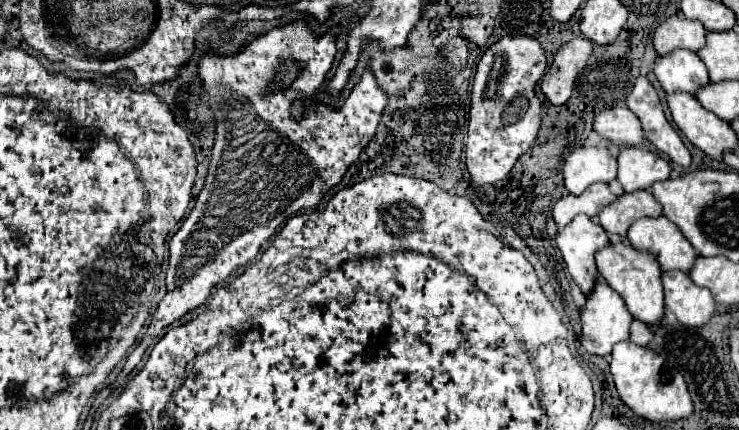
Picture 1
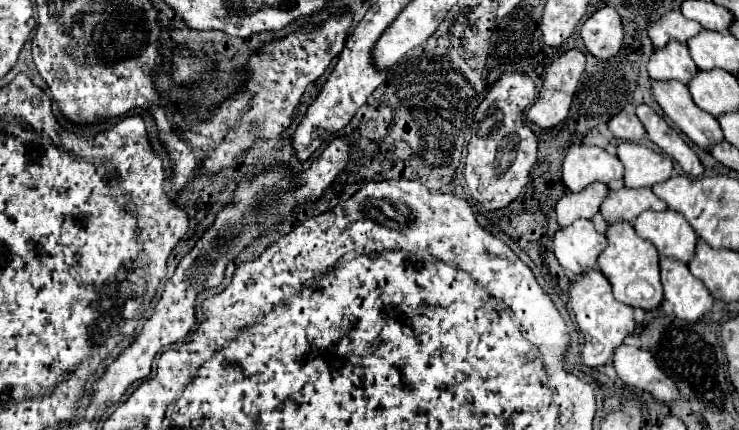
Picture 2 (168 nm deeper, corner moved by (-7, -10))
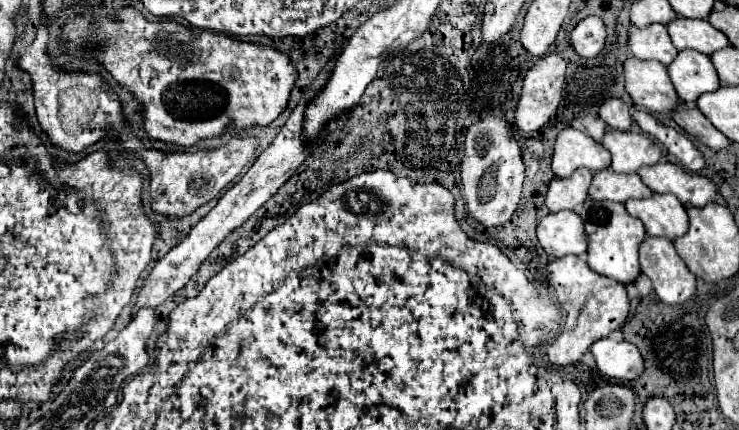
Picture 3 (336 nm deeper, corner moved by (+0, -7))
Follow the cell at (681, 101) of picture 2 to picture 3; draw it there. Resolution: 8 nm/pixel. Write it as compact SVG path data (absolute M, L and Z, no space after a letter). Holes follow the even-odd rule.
M627 57L623 61L625 73L625 91L639 105L655 113L669 113L679 97L673 89L673 83L667 75L665 65L637 57Z

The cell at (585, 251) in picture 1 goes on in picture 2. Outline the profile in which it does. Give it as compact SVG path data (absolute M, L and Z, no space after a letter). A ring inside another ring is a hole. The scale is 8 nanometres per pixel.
M576 220L554 234L554 254L560 266L574 276L596 266L600 252L608 246L604 234L596 232L590 220Z

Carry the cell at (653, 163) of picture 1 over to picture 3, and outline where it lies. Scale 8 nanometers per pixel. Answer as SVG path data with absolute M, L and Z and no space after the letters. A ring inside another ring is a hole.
M607 131L601 145L611 153L615 173L637 173L643 165L655 165L661 159L661 147L647 133Z

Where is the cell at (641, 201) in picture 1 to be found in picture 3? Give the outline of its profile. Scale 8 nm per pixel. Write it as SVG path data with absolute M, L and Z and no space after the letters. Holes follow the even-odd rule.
M611 169L599 171L597 175L593 175L591 187L589 187L589 197L597 199L597 201L617 201L617 203L625 203L627 199L645 199L651 197L653 191L641 181L641 177L637 173L633 175L617 175Z

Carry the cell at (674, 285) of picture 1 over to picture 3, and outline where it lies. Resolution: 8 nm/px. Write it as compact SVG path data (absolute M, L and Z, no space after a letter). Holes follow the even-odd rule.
M647 237L639 247L641 271L651 277L657 297L667 305L681 305L695 293L697 277L687 269L669 239Z

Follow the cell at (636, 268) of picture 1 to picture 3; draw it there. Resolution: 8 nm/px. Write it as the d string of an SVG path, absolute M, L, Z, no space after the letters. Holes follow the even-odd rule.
M585 199L579 215L585 223L585 231L589 239L587 265L595 273L617 279L623 285L629 285L631 281L635 281L637 275L641 273L637 253L639 253L641 241L645 239L643 223L637 217L629 215L625 205L609 203L609 201L595 201L595 199Z

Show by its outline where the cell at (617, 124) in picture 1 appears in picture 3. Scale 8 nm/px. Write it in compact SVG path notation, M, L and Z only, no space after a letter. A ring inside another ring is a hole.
M607 99L601 107L599 107L599 115L601 119L611 127L611 129L619 129L619 131L627 131L633 123L631 115L629 115L629 107L623 99Z

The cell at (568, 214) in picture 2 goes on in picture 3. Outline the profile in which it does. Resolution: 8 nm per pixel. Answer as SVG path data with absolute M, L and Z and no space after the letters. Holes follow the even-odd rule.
M581 167L577 169L569 179L553 179L547 189L547 199L545 205L549 211L557 213L563 209L575 209L579 203L587 199L587 189L591 185L591 171Z

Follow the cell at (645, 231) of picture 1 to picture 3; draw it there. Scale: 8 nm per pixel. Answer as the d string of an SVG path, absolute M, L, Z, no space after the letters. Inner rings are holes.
M653 193L649 199L631 199L625 207L633 217L643 221L647 235L673 241L677 235L685 235L689 227L687 211L675 195Z

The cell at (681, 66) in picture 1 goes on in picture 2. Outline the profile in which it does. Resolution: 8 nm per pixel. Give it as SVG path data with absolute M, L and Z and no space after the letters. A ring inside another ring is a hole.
M672 40L664 50L654 50L648 62L648 74L658 82L678 80L688 84L696 76L696 72L698 66L692 62L688 46L676 40Z

